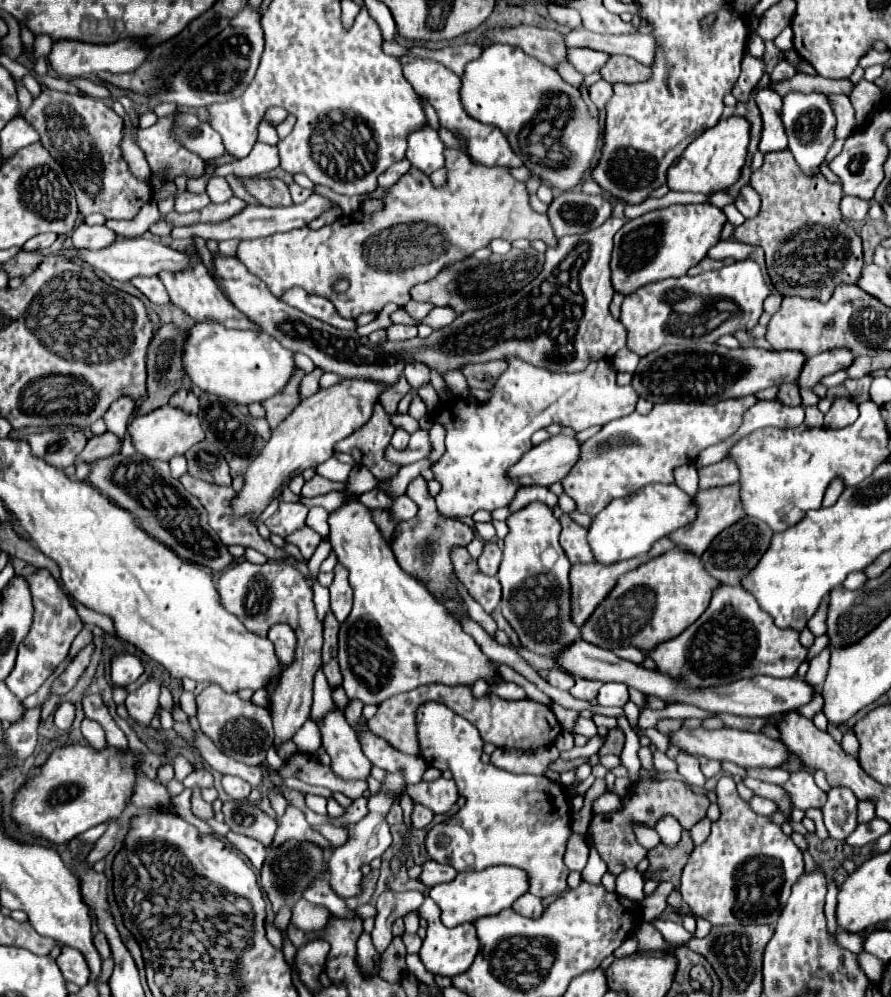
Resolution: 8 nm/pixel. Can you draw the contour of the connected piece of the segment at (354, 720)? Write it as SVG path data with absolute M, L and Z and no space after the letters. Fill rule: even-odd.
M351 700L344 711L345 718L351 727L358 732L360 729L360 718L362 716L364 704L359 700Z

